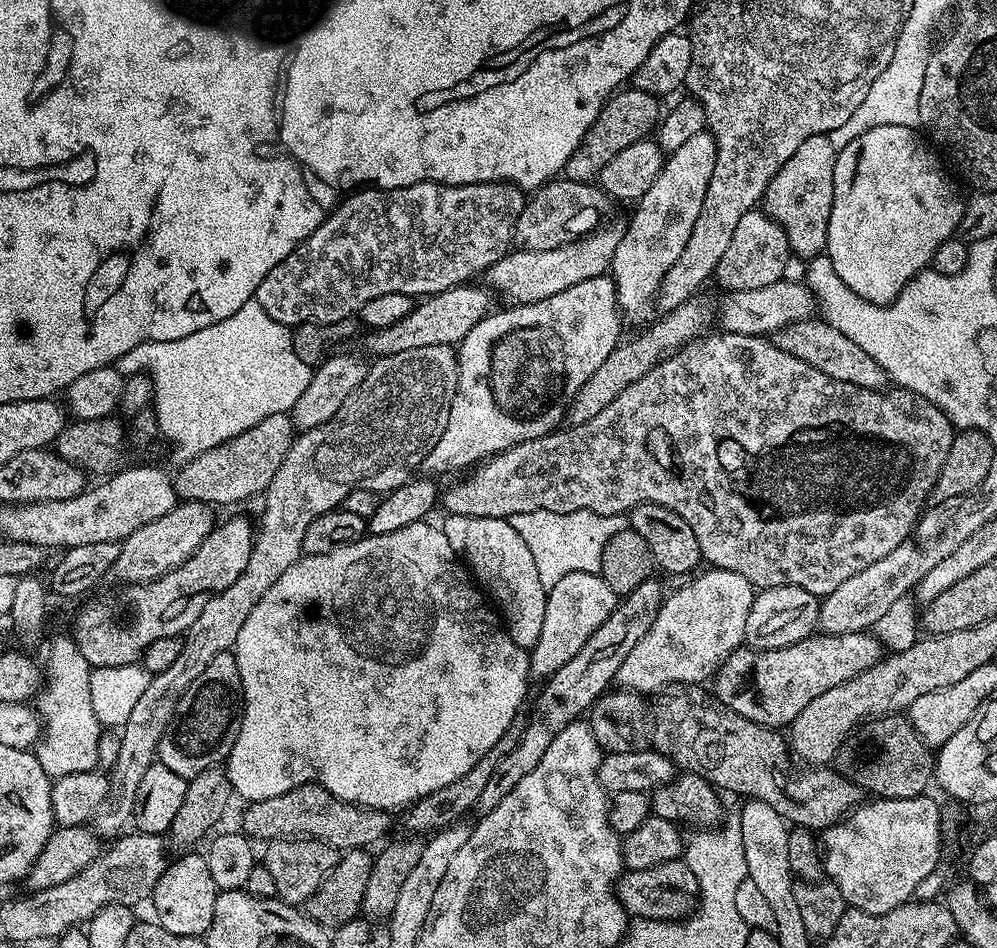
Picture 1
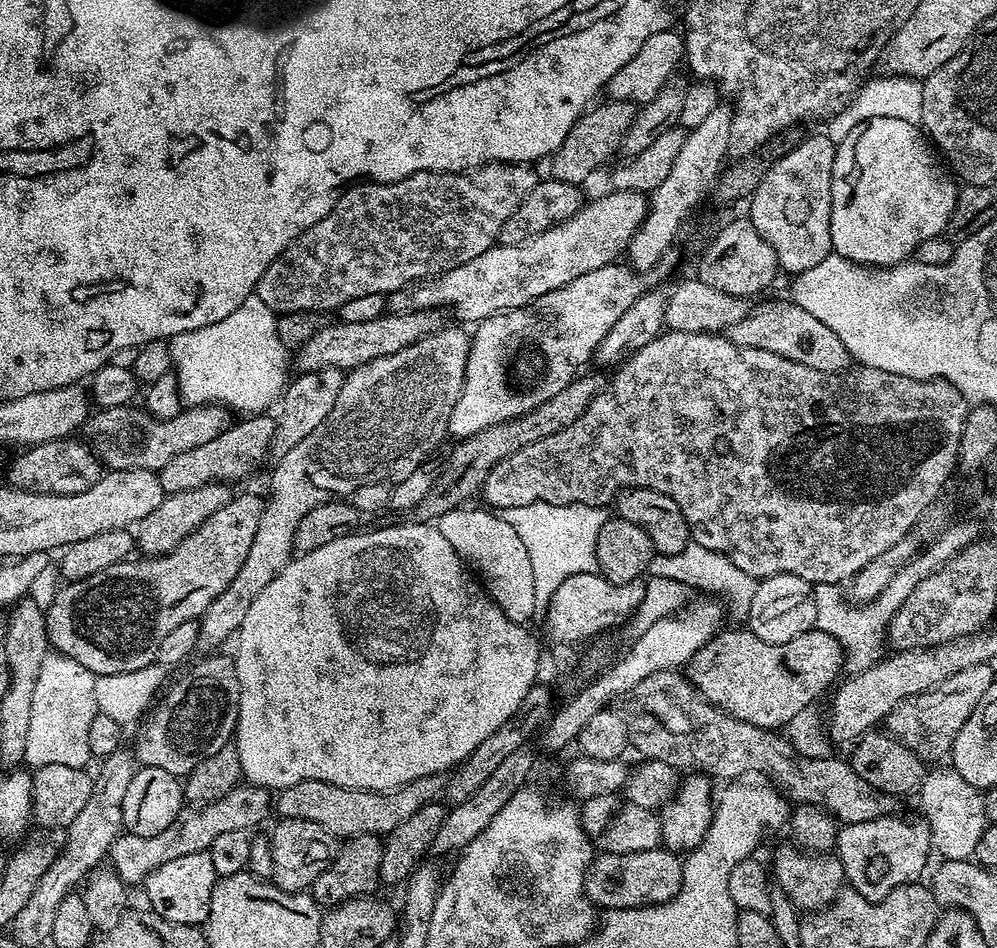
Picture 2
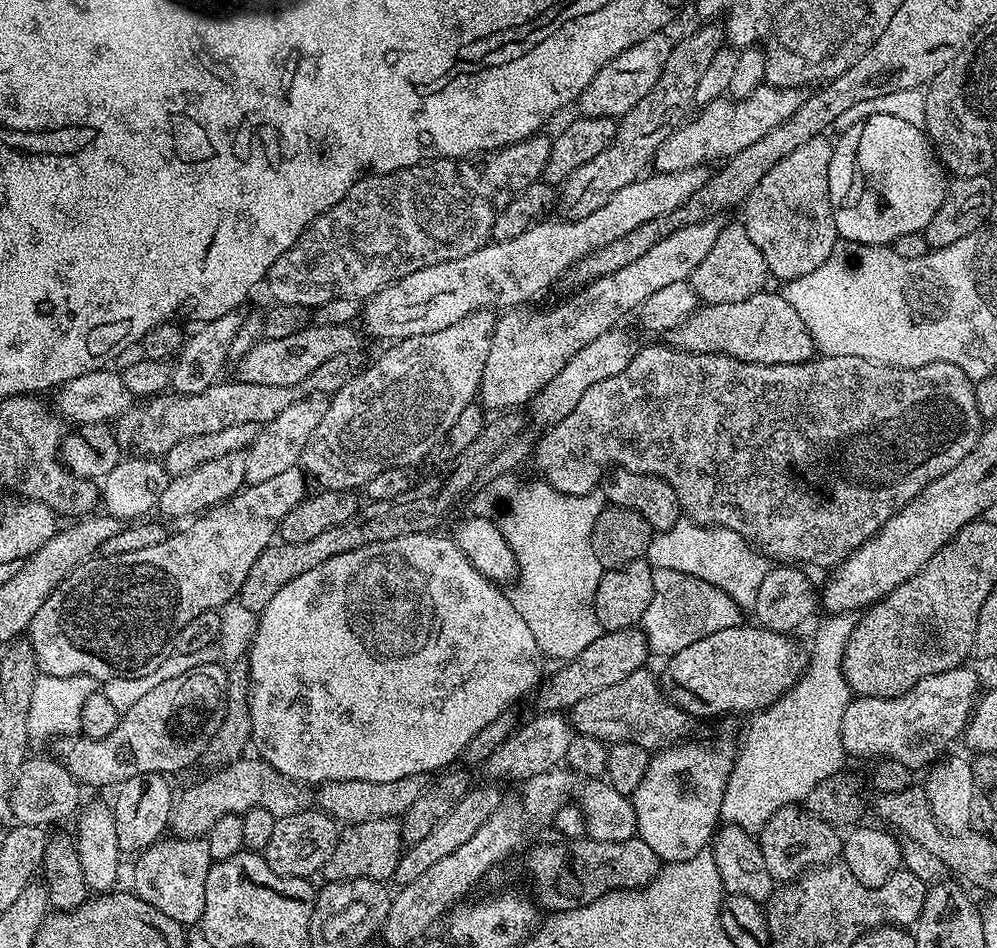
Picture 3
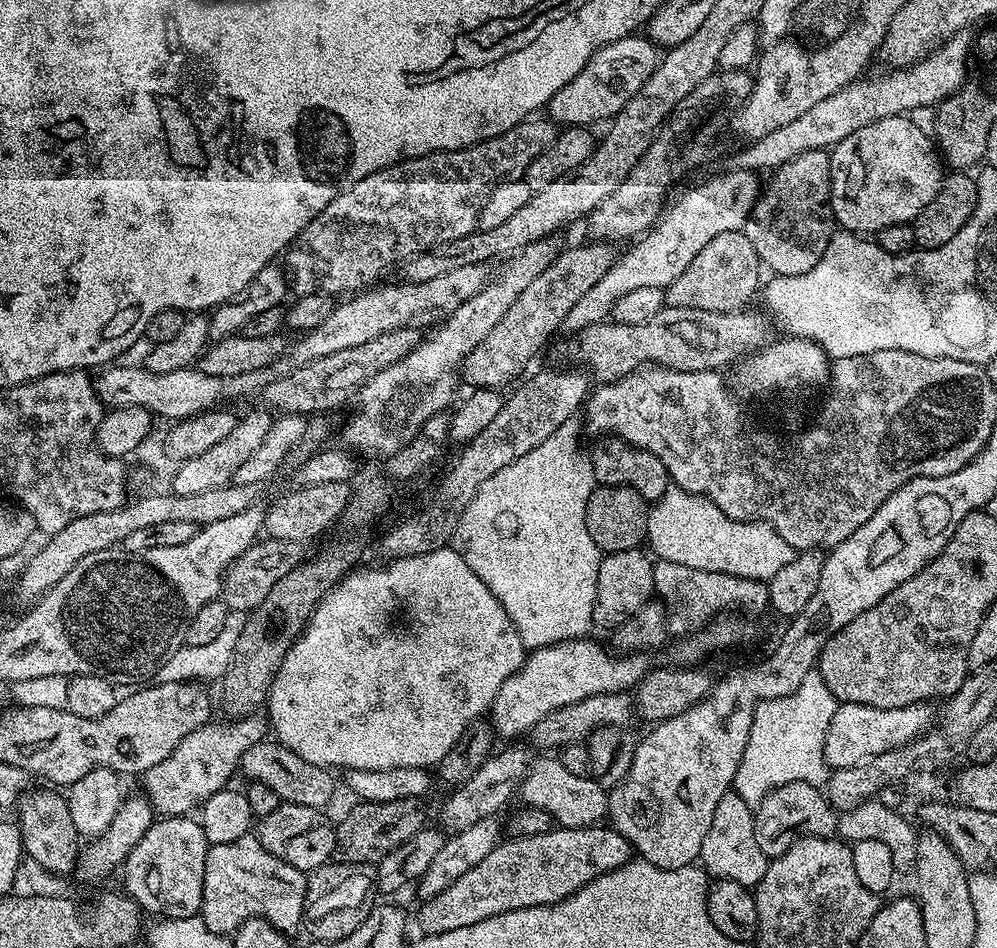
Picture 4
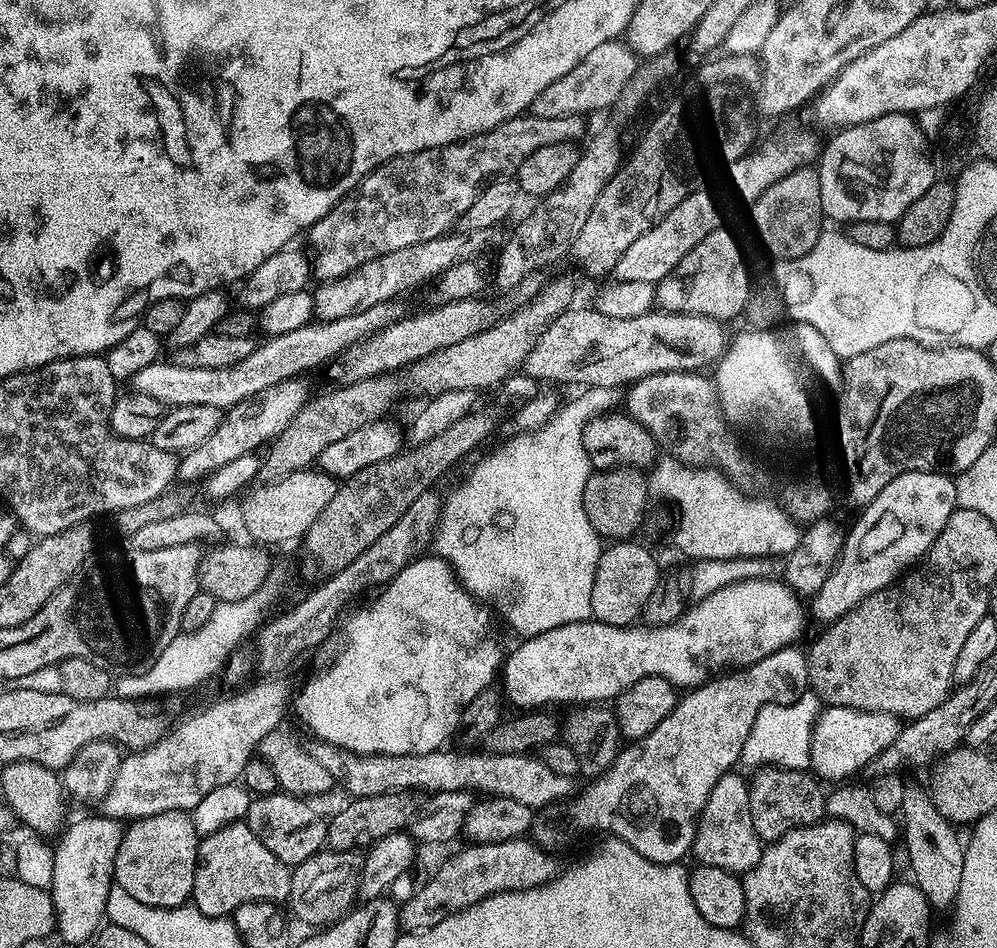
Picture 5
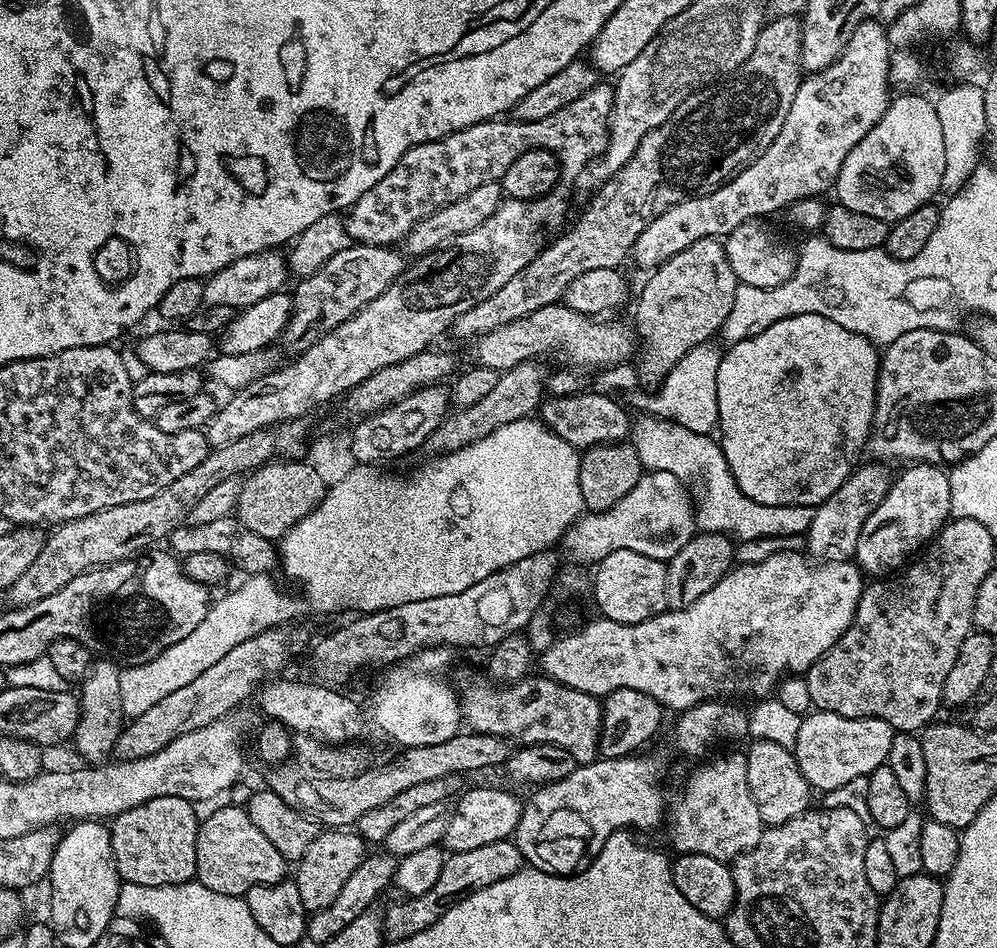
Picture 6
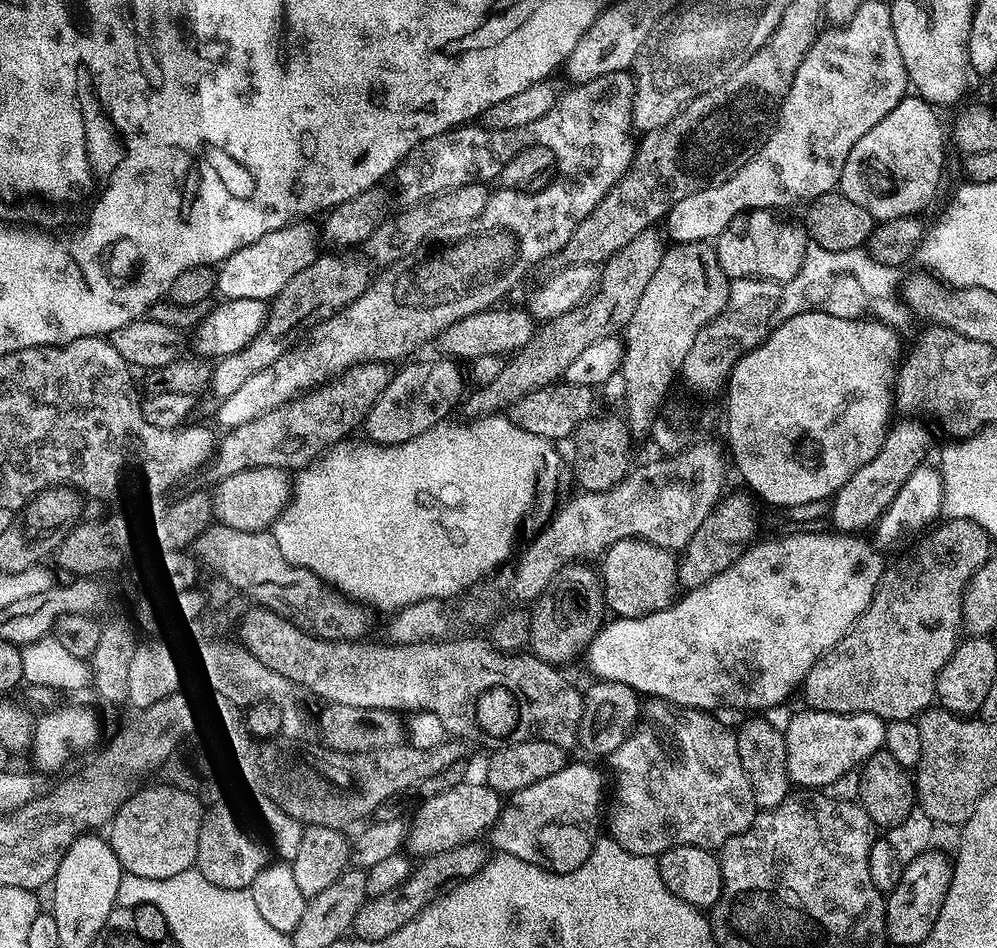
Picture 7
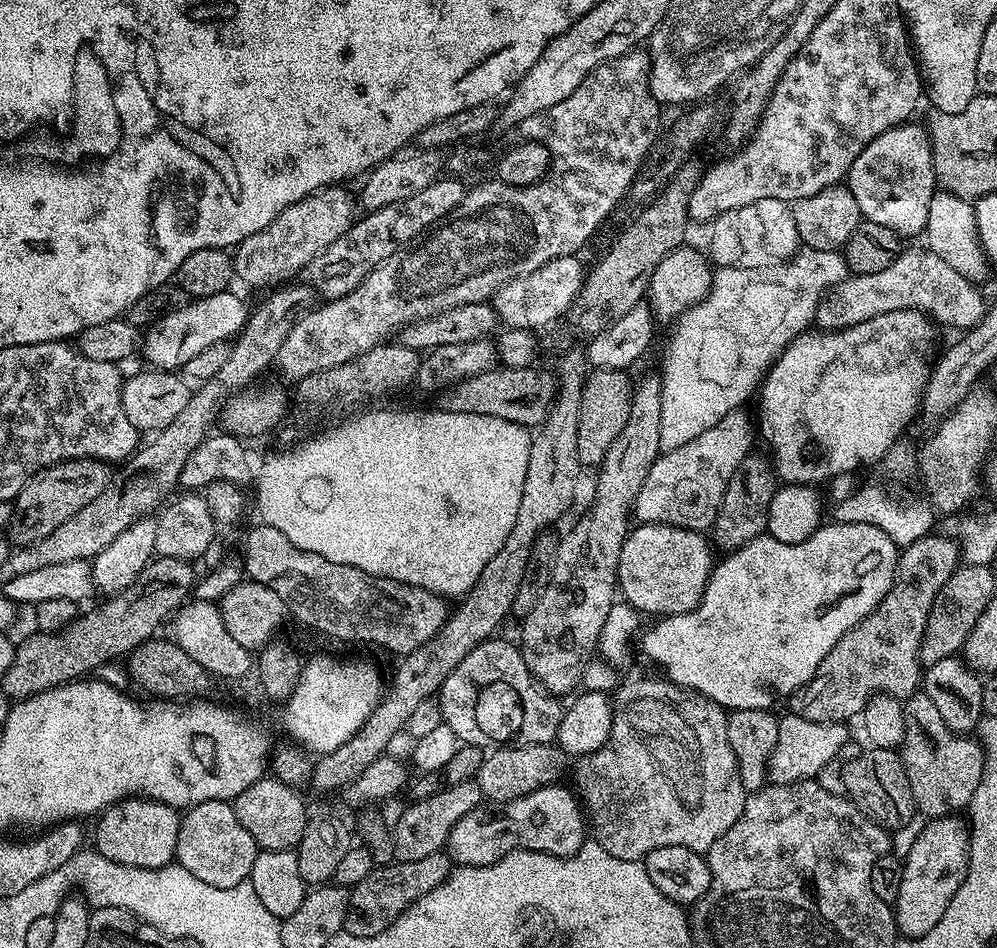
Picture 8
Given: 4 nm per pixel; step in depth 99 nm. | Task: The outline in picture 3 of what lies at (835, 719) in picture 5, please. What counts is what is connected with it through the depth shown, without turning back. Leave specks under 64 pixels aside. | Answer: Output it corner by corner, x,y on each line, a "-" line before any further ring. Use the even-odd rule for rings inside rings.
961,666
922,678
901,696
853,698
842,714
842,746
845,753
849,757
897,760
913,770
924,770
936,763
963,732
965,735
972,719
981,688
975,670
968,667

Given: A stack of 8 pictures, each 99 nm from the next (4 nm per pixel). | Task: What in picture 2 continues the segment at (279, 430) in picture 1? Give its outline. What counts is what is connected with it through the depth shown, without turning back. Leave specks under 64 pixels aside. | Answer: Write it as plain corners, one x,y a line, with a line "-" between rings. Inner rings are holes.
248,414
237,422
229,423
226,430
218,434
218,438
206,442
203,446
194,446
194,450
185,450
178,454
166,466
159,470
160,485
165,494
194,490
207,484
222,484
232,480
244,480
264,459
269,459
276,416
272,414

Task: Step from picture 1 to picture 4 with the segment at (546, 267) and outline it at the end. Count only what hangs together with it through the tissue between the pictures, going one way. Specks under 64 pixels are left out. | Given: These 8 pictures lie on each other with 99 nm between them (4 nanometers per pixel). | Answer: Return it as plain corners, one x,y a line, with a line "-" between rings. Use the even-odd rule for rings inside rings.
964,34
951,36
917,64
911,64
908,68
884,70
881,76
869,75
846,85
830,98
822,98
822,102
806,110
802,118
794,118
794,122
773,130
766,134
766,138
751,141
744,146
748,148
734,153
722,165
723,171
735,172
741,168
758,174
762,168
775,170
791,159
798,158
803,152
835,148
838,142
842,142
842,138
854,134
854,130
862,130
862,126
870,126
870,122
910,114
918,106
939,106
947,96
964,85
970,68
970,40
966,37
-
471,264
470,266
458,266
458,270
450,270
438,278
430,278
430,282
418,282
417,284
399,282
400,284
388,284
385,288
376,288
380,286
369,287
372,288
369,292
364,292
361,296
346,301
345,304
337,303
333,307
330,318
326,318
326,322
322,322
322,326
303,333
297,339
300,341
293,348
291,345
291,363
297,365
314,362
326,354
338,354
338,350
350,350
350,346
362,346
362,342
370,342
373,338
378,338
378,334
386,334
392,330
402,330
403,328
431,329
447,320
450,314
454,314
454,310
458,310
458,306
462,306
462,302
474,298
484,288
486,283
484,272
486,272
485,265

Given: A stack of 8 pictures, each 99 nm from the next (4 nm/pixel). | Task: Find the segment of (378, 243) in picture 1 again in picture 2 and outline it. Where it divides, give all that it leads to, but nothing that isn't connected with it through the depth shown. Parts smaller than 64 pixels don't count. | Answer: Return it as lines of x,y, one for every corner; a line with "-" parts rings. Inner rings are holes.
481,164
479,168
472,168
469,172
419,172
389,184
357,182
340,193
334,210
330,210
330,214
326,214
326,218
314,222
314,226
307,228
282,255
274,258
274,262
270,262
266,274
262,274
262,278
256,283
254,295
277,314
285,312
323,312
332,314
353,298
362,298
366,294
403,292
423,281
431,280
433,276
446,274
450,270
454,270
458,266
462,266
466,262
486,254
486,250
497,247
502,226
506,226
506,218
510,218
510,214
514,214
514,210
518,210
518,206
522,206
526,194
530,194
530,190
534,190
534,186
538,183
536,170
530,164

